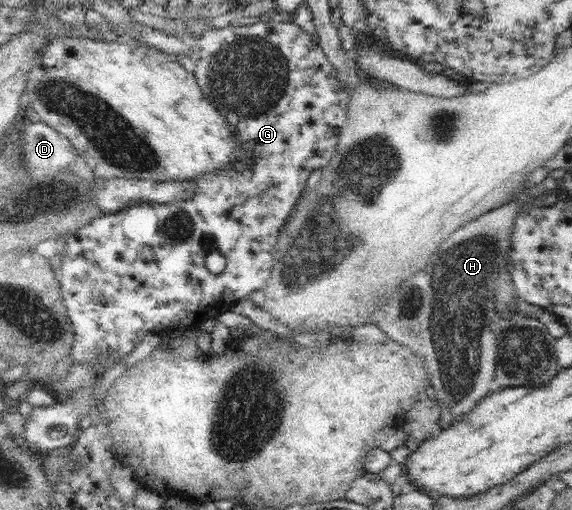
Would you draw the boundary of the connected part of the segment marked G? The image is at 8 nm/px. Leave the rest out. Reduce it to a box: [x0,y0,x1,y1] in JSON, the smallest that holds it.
[60,17,349,362]

